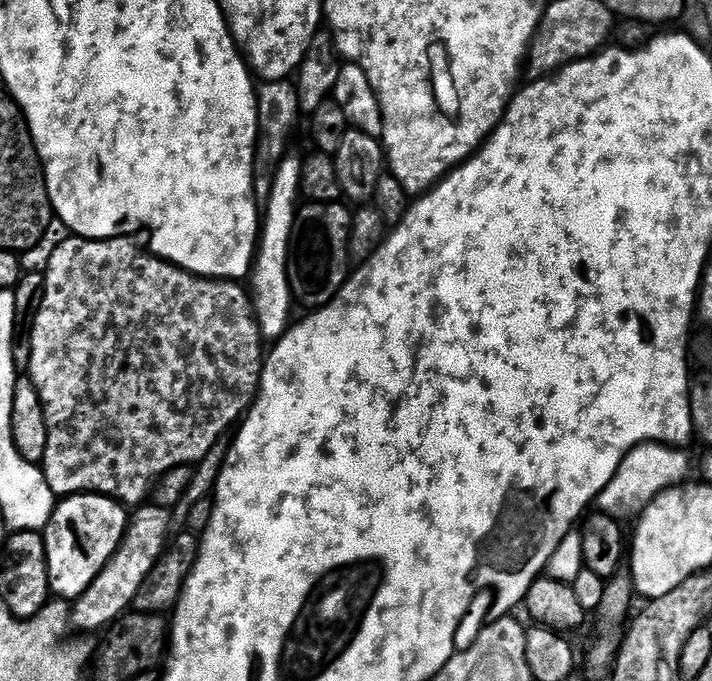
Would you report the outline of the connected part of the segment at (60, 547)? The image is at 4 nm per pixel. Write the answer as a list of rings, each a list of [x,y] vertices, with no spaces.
[[[77,494],[65,496],[52,509],[48,525],[42,529],[44,561],[48,564],[48,587],[53,597],[75,602],[108,564],[123,539],[130,516],[123,503],[111,496]]]

